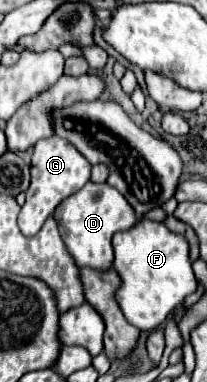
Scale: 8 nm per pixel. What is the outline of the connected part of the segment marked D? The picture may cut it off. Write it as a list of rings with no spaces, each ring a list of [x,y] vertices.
[[[88,182],[82,190],[62,200],[60,206],[54,210],[54,218],[60,226],[60,236],[66,244],[66,250],[70,252],[74,262],[78,266],[96,270],[108,270],[114,262],[112,236],[116,232],[130,230],[138,222],[132,206],[118,190],[114,190],[108,184],[94,184],[94,182]]]

